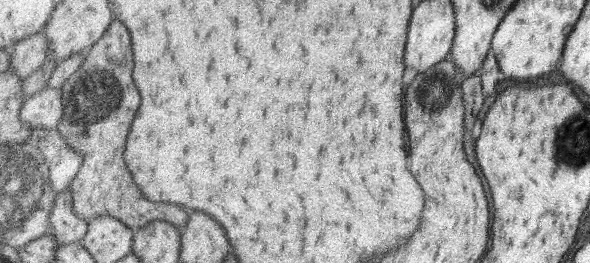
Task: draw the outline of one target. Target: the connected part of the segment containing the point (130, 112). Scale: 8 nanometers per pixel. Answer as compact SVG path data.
M115 19L106 34L85 53L84 64L78 70L78 74L69 79L66 114L57 128L67 141L69 139L71 143L75 141L75 149L84 155L84 164L70 187L73 191L73 209L76 210L77 217L88 222L96 217L111 215L135 231L157 221L167 221L182 231L187 228L189 213L183 207L149 201L143 195L143 191L137 187L138 183L125 163L127 137L131 133L131 123L141 107L141 95L133 83L133 67L135 61L133 61L131 33L121 21Z

